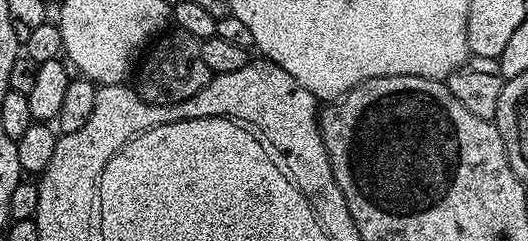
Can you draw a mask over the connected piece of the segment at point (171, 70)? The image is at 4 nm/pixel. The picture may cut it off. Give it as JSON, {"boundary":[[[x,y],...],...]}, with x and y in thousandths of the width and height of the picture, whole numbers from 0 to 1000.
{"boundary":[[[337,116],[326,133],[305,145],[314,154],[299,149],[280,191],[256,286],[259,390],[288,436],[330,436],[347,411],[362,411],[369,378],[384,378],[384,361],[392,361],[400,315],[384,245],[381,174],[369,162],[369,145],[354,145],[354,129]]]}

